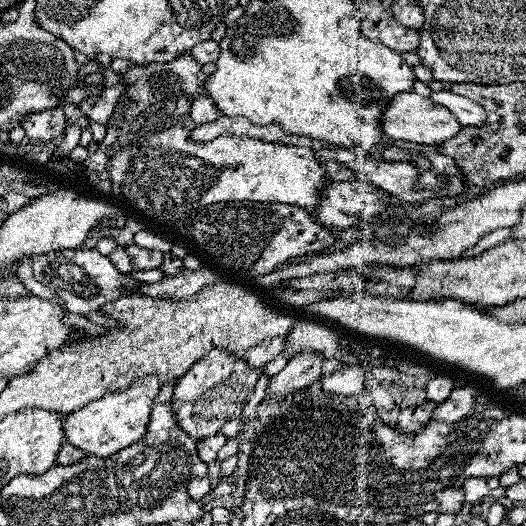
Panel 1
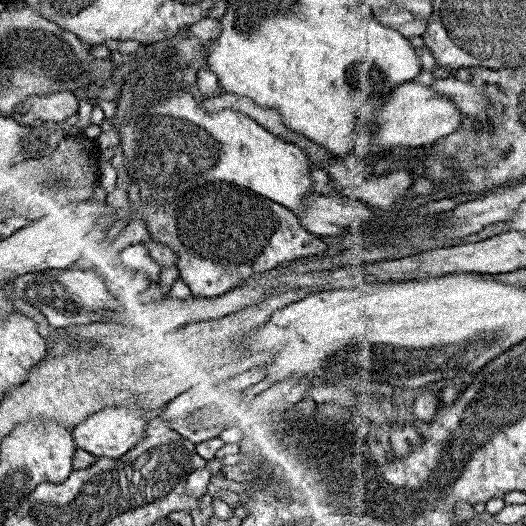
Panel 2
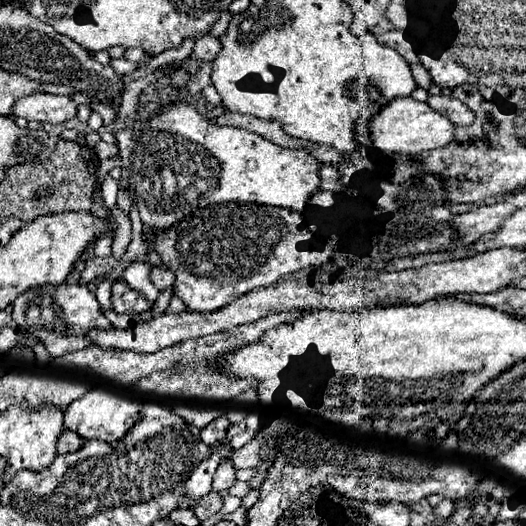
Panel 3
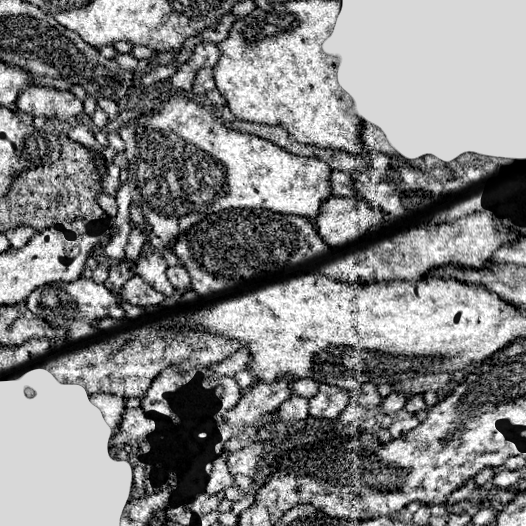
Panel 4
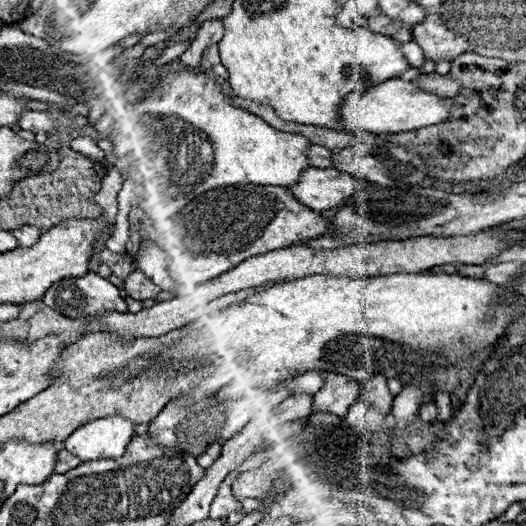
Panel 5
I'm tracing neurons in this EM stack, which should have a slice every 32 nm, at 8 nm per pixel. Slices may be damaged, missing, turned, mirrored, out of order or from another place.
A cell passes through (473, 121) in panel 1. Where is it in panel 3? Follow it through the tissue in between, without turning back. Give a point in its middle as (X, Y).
(461, 115)

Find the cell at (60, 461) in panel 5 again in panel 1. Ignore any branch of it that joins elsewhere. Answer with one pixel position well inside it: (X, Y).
(68, 456)

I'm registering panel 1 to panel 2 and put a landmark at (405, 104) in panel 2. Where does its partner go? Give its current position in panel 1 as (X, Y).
(401, 110)

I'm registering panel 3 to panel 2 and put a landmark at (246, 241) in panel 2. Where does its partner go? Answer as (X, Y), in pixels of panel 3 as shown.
(247, 254)

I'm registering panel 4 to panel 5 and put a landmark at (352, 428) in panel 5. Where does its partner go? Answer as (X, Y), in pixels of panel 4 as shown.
(344, 429)

